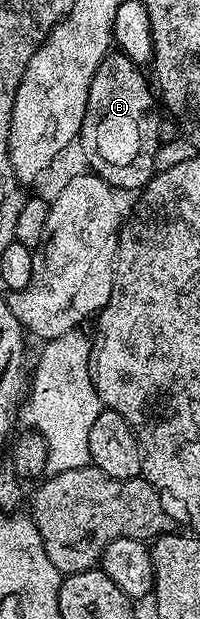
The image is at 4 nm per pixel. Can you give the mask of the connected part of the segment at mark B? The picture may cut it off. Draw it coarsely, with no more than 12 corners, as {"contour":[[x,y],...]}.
{"contour":[[140,64],[97,65],[77,147],[120,192],[157,170],[161,107]]}

